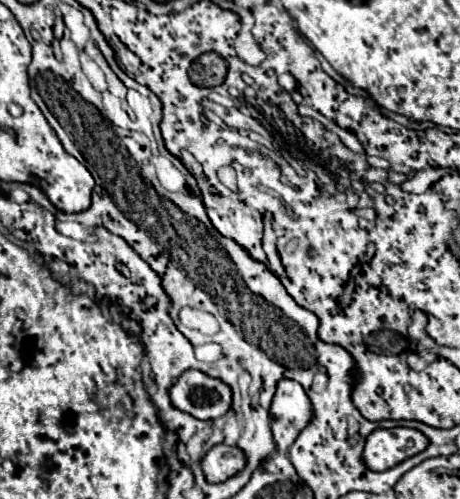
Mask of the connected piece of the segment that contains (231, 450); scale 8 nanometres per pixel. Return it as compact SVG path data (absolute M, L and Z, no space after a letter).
M214 445L206 457L202 459L202 469L206 475L206 481L210 483L222 483L236 473L240 473L246 467L246 453L238 449L236 445Z

